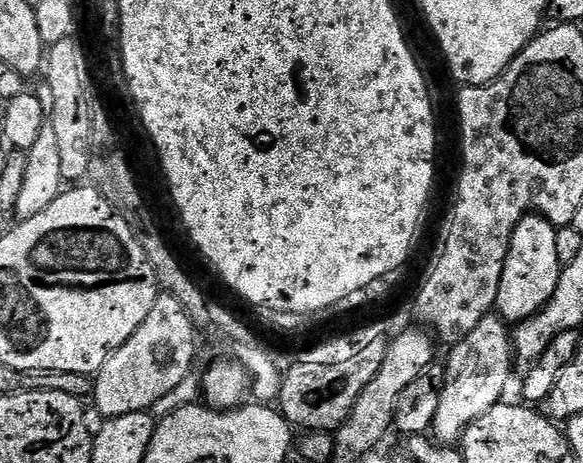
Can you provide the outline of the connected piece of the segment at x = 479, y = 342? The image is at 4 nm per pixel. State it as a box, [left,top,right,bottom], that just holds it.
[433,314,512,444]

